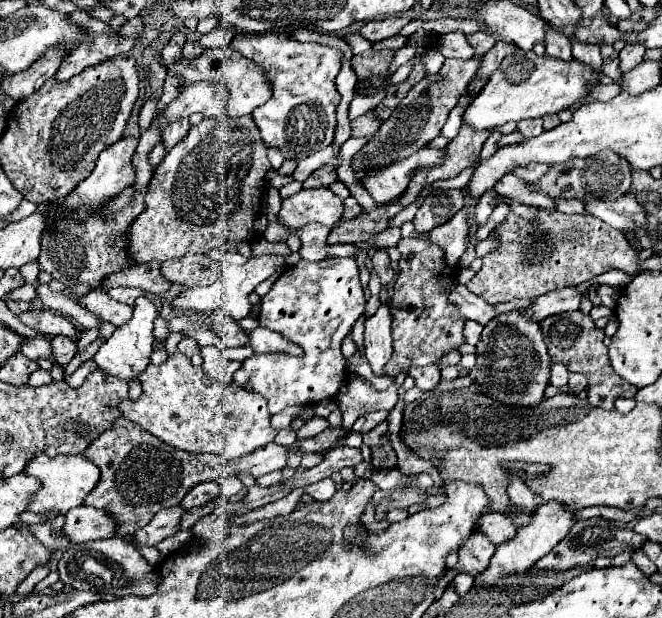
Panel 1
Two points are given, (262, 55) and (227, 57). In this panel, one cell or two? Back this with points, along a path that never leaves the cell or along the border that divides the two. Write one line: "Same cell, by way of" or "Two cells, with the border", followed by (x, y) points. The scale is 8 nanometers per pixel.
Two cells, with the border (230, 46), (239, 51), (243, 57), (255, 62), (256, 66), (263, 67), (266, 76), (271, 80), (272, 97), (264, 105), (257, 107), (253, 111)

